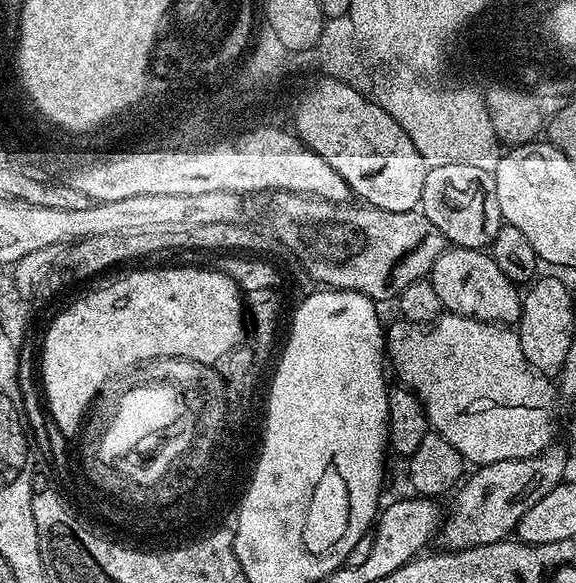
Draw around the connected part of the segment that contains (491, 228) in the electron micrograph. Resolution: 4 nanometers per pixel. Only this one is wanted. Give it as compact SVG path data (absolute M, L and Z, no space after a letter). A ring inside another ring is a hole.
M466 162L431 165L426 182L422 182L418 210L430 220L434 230L444 235L449 245L457 248L487 249L502 223L493 173L478 170L478 166L466 166Z

